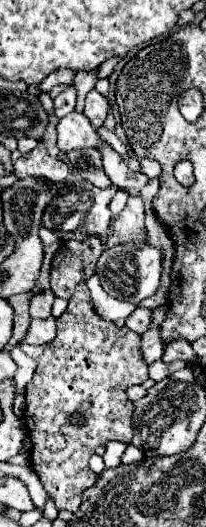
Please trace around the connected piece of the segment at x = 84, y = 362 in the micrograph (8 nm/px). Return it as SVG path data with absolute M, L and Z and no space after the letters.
M78 283L68 309L58 317L56 339L48 345L20 345L36 361L32 381L26 385L24 423L34 441L30 463L40 477L56 509L76 511L82 491L96 481L88 459L98 445L112 439L132 439L132 403L126 397L128 385L148 379L148 365L140 349L142 337L112 321L104 321L92 303L86 283Z

